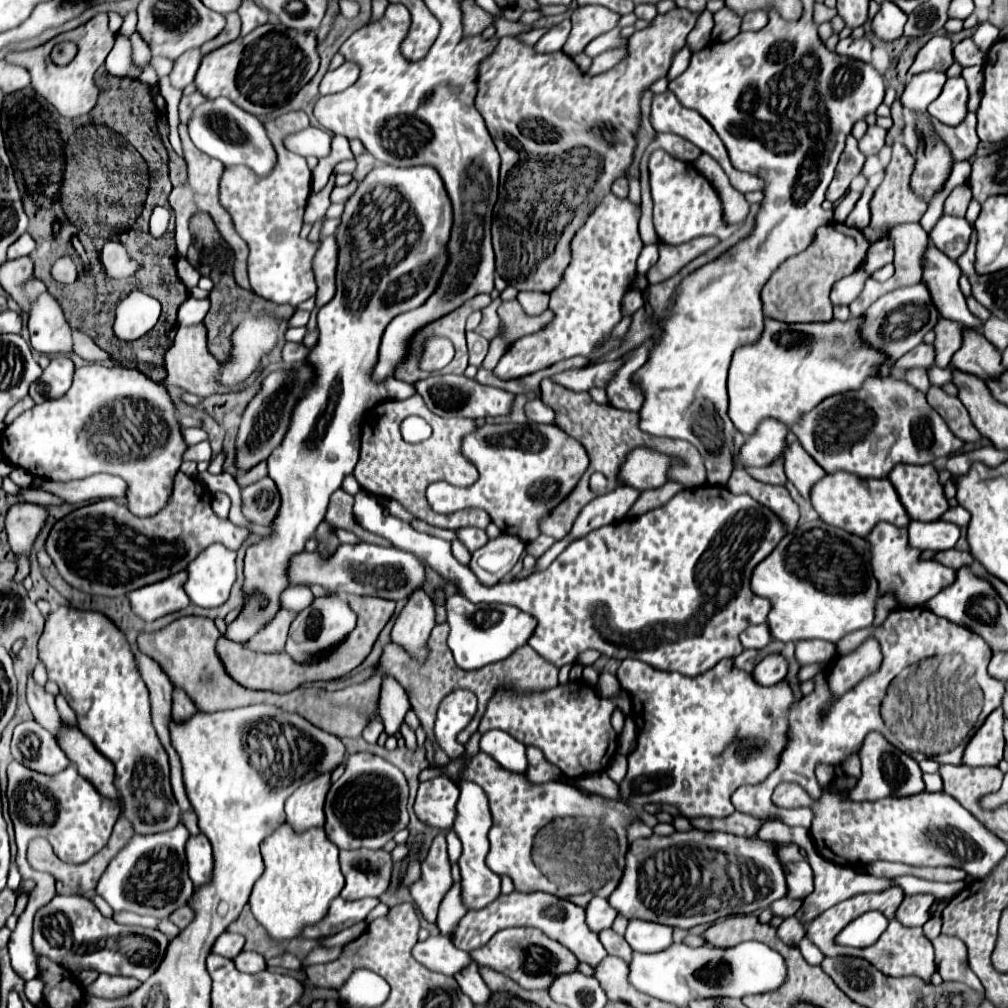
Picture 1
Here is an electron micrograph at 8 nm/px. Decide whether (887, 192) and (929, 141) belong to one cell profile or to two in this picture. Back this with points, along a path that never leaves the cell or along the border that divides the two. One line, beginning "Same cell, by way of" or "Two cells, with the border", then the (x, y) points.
Two cells, with the border (913, 154), (913, 156), (915, 157), (915, 165), (909, 182), (911, 192), (914, 192), (915, 196), (919, 197), (919, 200), (924, 200), (928, 204)

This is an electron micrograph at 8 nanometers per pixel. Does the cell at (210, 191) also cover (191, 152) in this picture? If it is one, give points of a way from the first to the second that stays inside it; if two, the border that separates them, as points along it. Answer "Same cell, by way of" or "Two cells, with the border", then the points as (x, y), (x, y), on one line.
Same cell, by way of (204, 173)

